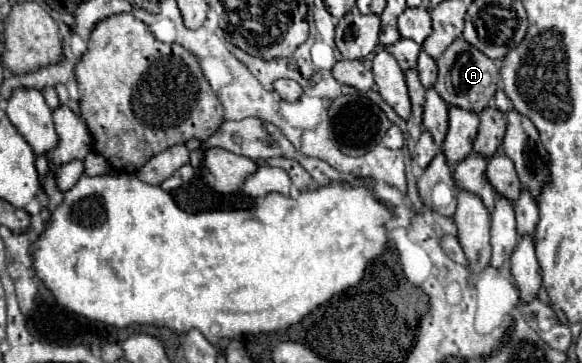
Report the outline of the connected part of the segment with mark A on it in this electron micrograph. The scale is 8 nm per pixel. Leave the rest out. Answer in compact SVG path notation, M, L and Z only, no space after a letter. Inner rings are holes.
M458 38L446 48L446 52L436 62L440 72L438 72L434 90L444 98L446 104L458 106L462 110L470 110L476 114L480 114L486 106L490 106L494 92L498 88L498 68L488 56L484 56L478 48L470 46L464 38Z

